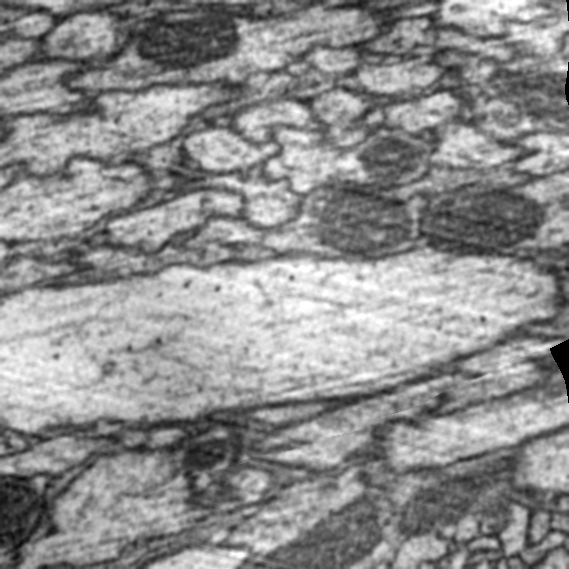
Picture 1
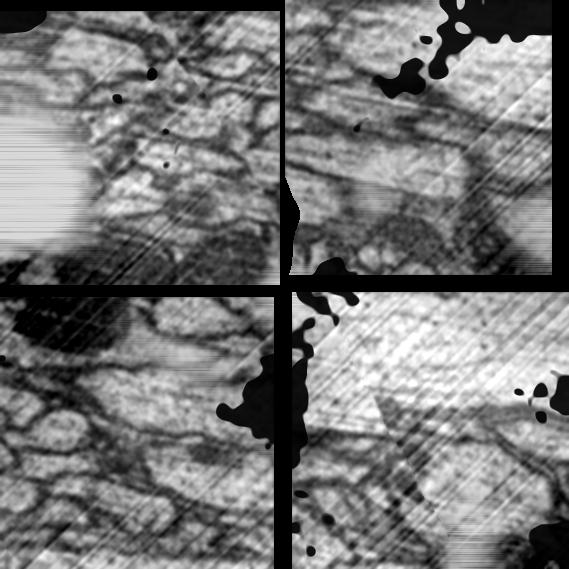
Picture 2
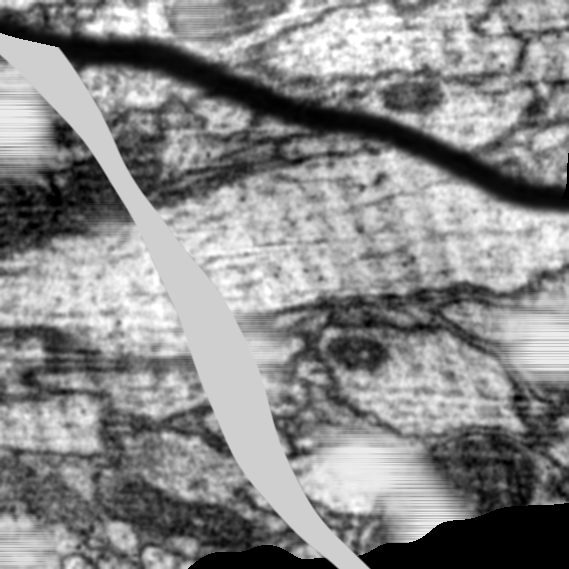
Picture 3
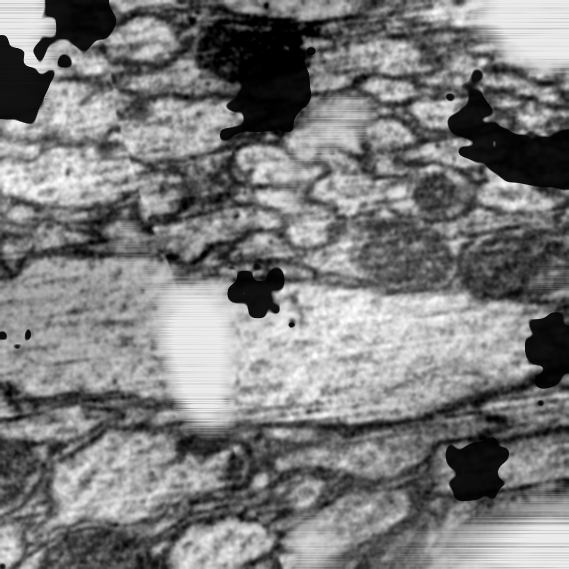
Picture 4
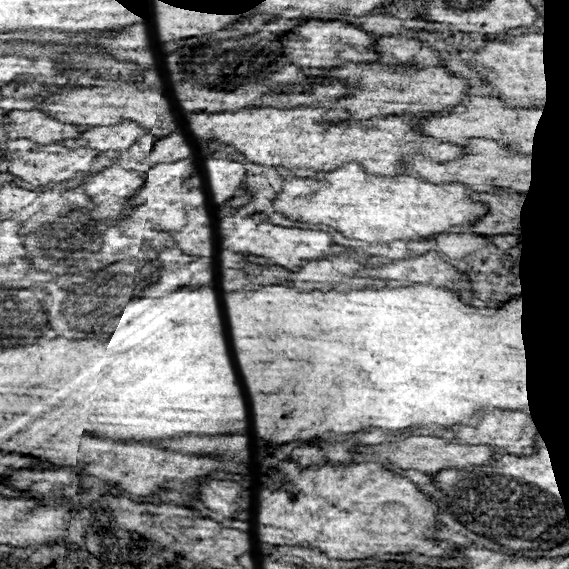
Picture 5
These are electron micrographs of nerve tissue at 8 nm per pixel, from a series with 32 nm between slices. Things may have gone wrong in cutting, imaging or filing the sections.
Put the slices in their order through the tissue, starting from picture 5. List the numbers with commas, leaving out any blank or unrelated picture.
5, 1, 4, 2, 3

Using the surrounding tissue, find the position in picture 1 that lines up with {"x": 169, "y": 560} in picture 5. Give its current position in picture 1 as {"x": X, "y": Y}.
{"x": 316, "y": 537}

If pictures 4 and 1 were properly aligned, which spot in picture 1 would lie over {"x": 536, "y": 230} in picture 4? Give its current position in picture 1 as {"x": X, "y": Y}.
{"x": 489, "y": 185}

